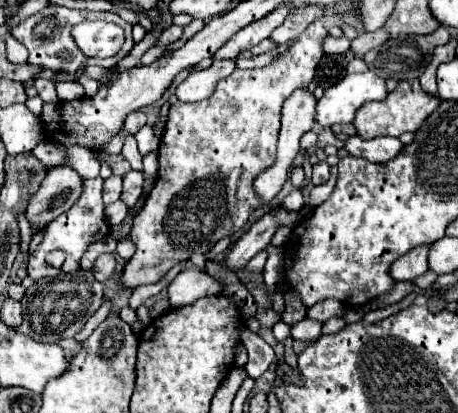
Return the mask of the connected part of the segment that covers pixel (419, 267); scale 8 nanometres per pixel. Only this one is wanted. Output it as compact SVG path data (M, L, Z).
M419 246L419 248L409 250L401 258L397 258L395 264L391 264L389 268L391 278L395 282L401 282L401 280L413 280L425 274L427 272L427 252L429 252L429 246Z

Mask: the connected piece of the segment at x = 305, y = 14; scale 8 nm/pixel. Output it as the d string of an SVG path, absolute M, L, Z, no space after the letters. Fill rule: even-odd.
M303 6L303 8L295 8L289 12L287 20L273 30L271 38L277 42L277 44L283 44L291 38L297 38L313 20L321 18L323 16L323 6Z

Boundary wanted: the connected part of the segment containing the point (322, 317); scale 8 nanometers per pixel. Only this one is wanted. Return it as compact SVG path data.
M325 298L307 310L307 318L319 320L319 322L327 322L331 316L343 316L343 314L345 314L345 306L333 298Z

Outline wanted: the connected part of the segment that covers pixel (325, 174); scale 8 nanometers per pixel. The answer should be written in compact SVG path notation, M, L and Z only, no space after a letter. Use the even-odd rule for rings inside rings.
M319 162L313 166L313 176L311 176L311 182L315 186L319 184L325 184L329 180L329 164L327 162Z

